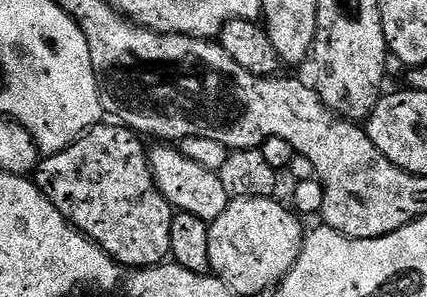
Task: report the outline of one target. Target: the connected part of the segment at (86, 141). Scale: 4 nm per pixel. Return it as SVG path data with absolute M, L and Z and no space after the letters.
M124 125L91 128L67 149L42 158L35 172L35 182L40 191L49 198L51 205L63 213L78 231L94 239L106 251L114 263L125 269L156 267L170 258L171 221L175 211L169 206L153 180L149 168L149 151L144 147L142 136Z

